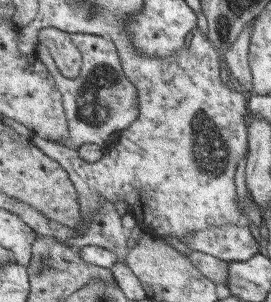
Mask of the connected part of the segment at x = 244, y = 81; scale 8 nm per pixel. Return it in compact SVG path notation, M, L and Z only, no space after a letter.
M254 18L246 23L246 26L238 33L238 38L230 47L224 50L226 56L226 66L230 68L234 79L238 80L239 87L247 94L252 94L252 82L249 67L247 64L247 55L249 47L249 30L253 25Z

